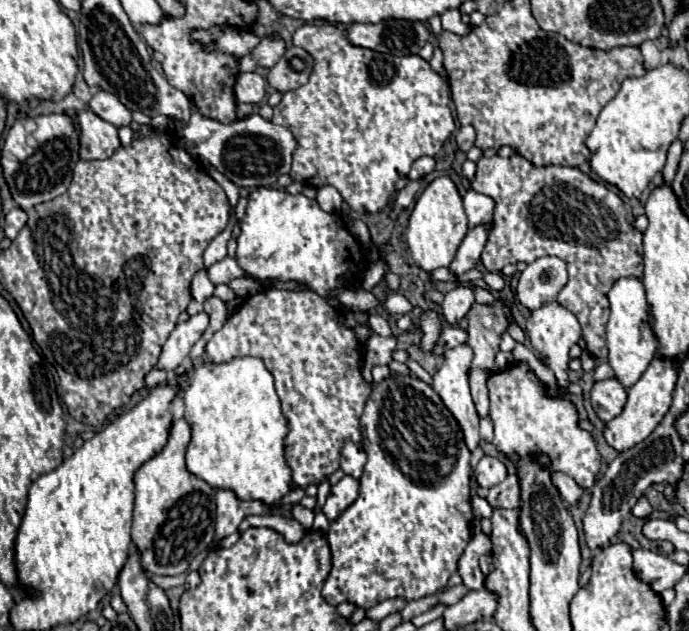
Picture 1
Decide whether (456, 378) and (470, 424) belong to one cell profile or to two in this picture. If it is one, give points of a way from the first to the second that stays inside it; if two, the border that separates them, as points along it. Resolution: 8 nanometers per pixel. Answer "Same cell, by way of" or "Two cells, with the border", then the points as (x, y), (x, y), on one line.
Same cell, by way of (463, 400), (465, 422)

